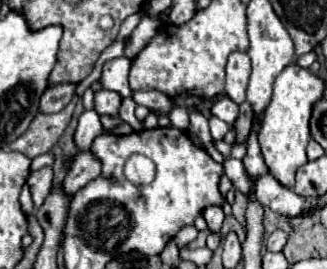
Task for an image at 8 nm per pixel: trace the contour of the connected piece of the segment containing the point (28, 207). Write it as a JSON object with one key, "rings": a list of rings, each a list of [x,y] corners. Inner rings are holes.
{"rings":[[[27,183],[23,186],[21,193],[20,193],[20,198],[19,198],[22,210],[26,215],[31,215],[34,212],[34,204],[31,198],[31,193],[28,188]]]}

